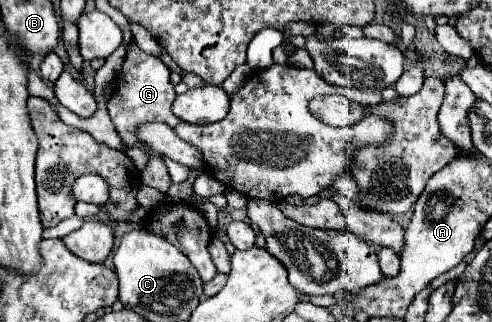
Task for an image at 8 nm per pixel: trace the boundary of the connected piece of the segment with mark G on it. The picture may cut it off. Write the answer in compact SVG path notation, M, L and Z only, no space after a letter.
M131 40L127 44L127 56L123 60L121 72L115 78L115 90L113 90L113 96L107 102L107 108L109 108L109 116L111 116L113 124L115 124L115 130L119 132L121 140L129 148L143 146L137 140L137 124L143 124L143 122L165 122L171 128L179 124L179 120L171 112L171 104L173 104L177 94L175 94L173 84L169 82L169 74L171 74L169 68L161 62L159 56L143 52L135 44L135 40Z

